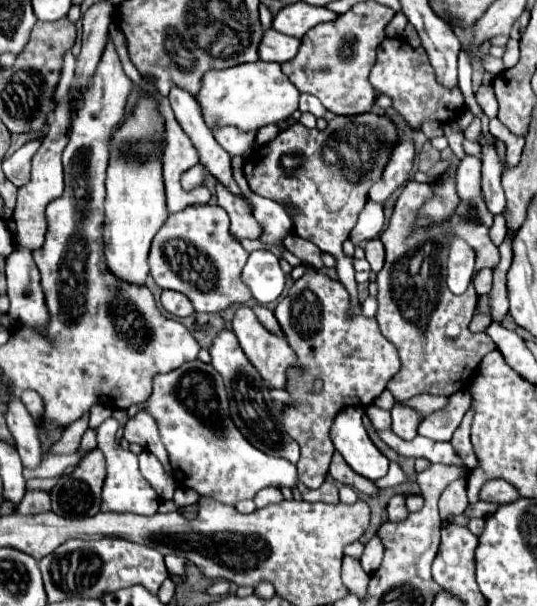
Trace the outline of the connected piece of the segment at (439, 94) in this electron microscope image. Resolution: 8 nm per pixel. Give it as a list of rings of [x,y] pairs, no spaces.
[[[405,37],[385,39],[377,47],[377,61],[371,69],[371,85],[379,93],[391,97],[393,109],[403,115],[403,119],[409,123],[411,129],[421,129],[425,119],[451,123],[467,109],[461,89],[453,87],[453,91],[449,91],[441,87],[441,83],[437,83],[437,77],[433,75],[433,65],[429,63],[425,49],[411,47]]]

